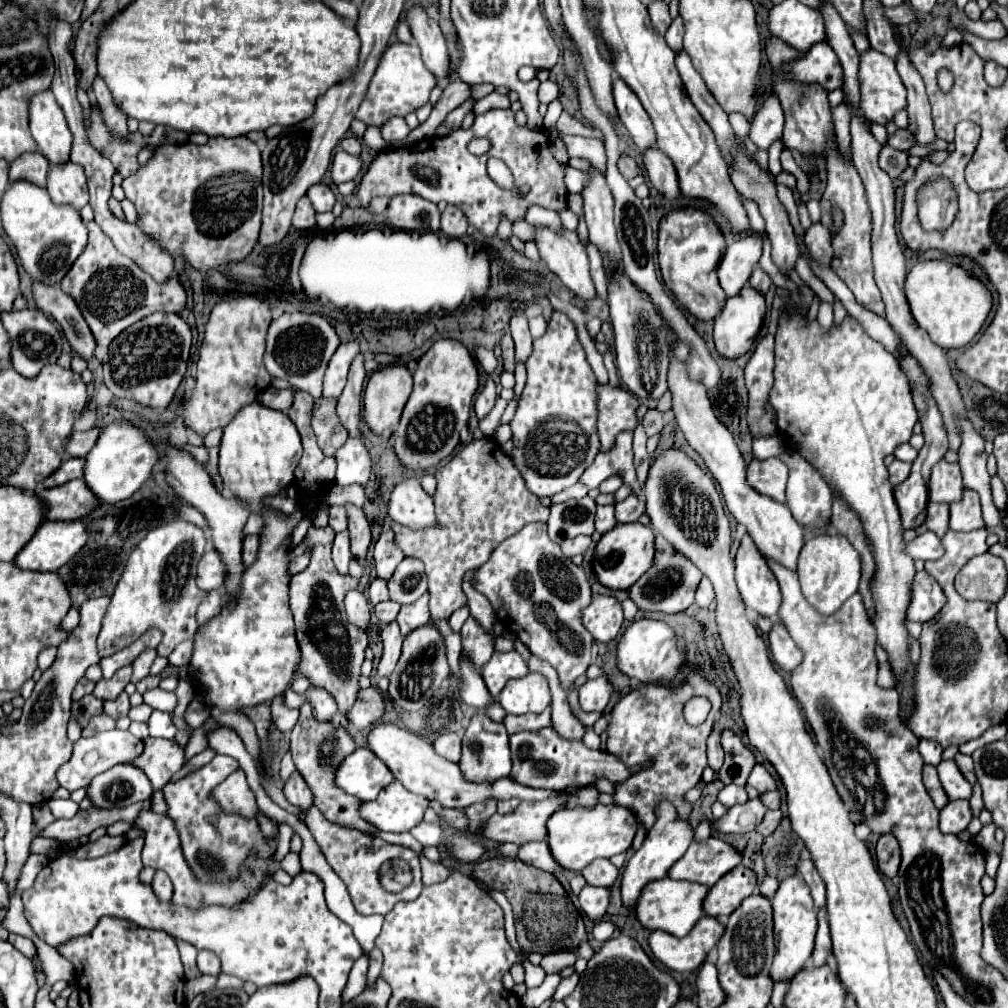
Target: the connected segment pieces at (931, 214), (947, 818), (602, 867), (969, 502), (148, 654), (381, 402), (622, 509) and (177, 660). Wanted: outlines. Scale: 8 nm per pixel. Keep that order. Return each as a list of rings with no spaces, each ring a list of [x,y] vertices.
[[[946,178],[930,180],[918,194],[920,222],[926,230],[944,230],[956,216],[956,198],[952,184]]]
[[[954,800],[948,802],[940,810],[940,830],[950,832],[950,834],[960,834],[962,830],[968,828],[972,820],[972,808],[968,800]]]
[[[594,860],[582,870],[582,876],[592,886],[612,886],[618,880],[620,870],[610,860]]]
[[[964,490],[964,500],[950,504],[950,528],[952,530],[970,532],[976,528],[984,528],[980,502],[974,502],[974,500],[980,500],[978,494],[968,494],[968,490]]]
[[[146,648],[134,662],[132,662],[132,684],[136,684],[138,680],[142,680],[148,672],[150,672],[150,666],[152,666],[152,662],[154,662],[154,658],[156,658],[158,654],[156,654],[156,650],[154,648]]]
[[[390,366],[374,372],[364,392],[364,422],[374,434],[394,430],[412,392],[412,374],[406,366]]]
[[[634,494],[628,496],[622,502],[616,502],[616,520],[626,524],[626,522],[636,522],[640,516],[644,514],[644,504],[640,498],[636,498]]]
[[[194,638],[184,640],[182,644],[178,644],[178,646],[174,648],[174,652],[168,656],[168,660],[170,660],[174,666],[188,664],[190,658],[192,658],[192,650],[194,650]]]

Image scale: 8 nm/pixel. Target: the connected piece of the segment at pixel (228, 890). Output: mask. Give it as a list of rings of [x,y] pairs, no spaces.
[[[142,810],[138,812],[136,820],[134,820],[136,826],[144,828],[146,830],[146,844],[144,844],[144,850],[142,850],[142,862],[144,866],[152,866],[156,870],[164,870],[170,878],[172,878],[172,884],[174,884],[174,902],[176,904],[186,904],[190,908],[198,908],[202,904],[224,904],[224,906],[234,906],[238,904],[240,900],[246,900],[246,896],[260,888],[270,876],[272,876],[272,862],[270,860],[250,860],[244,868],[244,874],[240,876],[240,880],[236,882],[228,882],[228,884],[200,884],[192,870],[188,868],[184,856],[182,856],[182,848],[180,848],[180,838],[178,838],[178,832],[174,828],[174,822],[166,816],[166,814],[156,814],[152,810]]]

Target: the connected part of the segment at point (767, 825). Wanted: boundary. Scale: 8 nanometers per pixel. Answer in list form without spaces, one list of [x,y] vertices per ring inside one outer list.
[[[768,810],[764,820],[762,820],[762,824],[756,828],[756,832],[762,834],[762,836],[770,836],[778,828],[780,820],[782,820],[782,812],[780,810]]]

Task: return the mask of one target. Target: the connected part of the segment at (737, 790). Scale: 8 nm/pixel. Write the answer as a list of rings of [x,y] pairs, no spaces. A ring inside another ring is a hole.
[[[730,784],[730,786],[724,786],[724,788],[722,788],[722,792],[718,794],[718,800],[720,800],[726,808],[730,808],[730,806],[748,802],[748,794],[746,794],[746,790],[744,790],[742,786]]]

